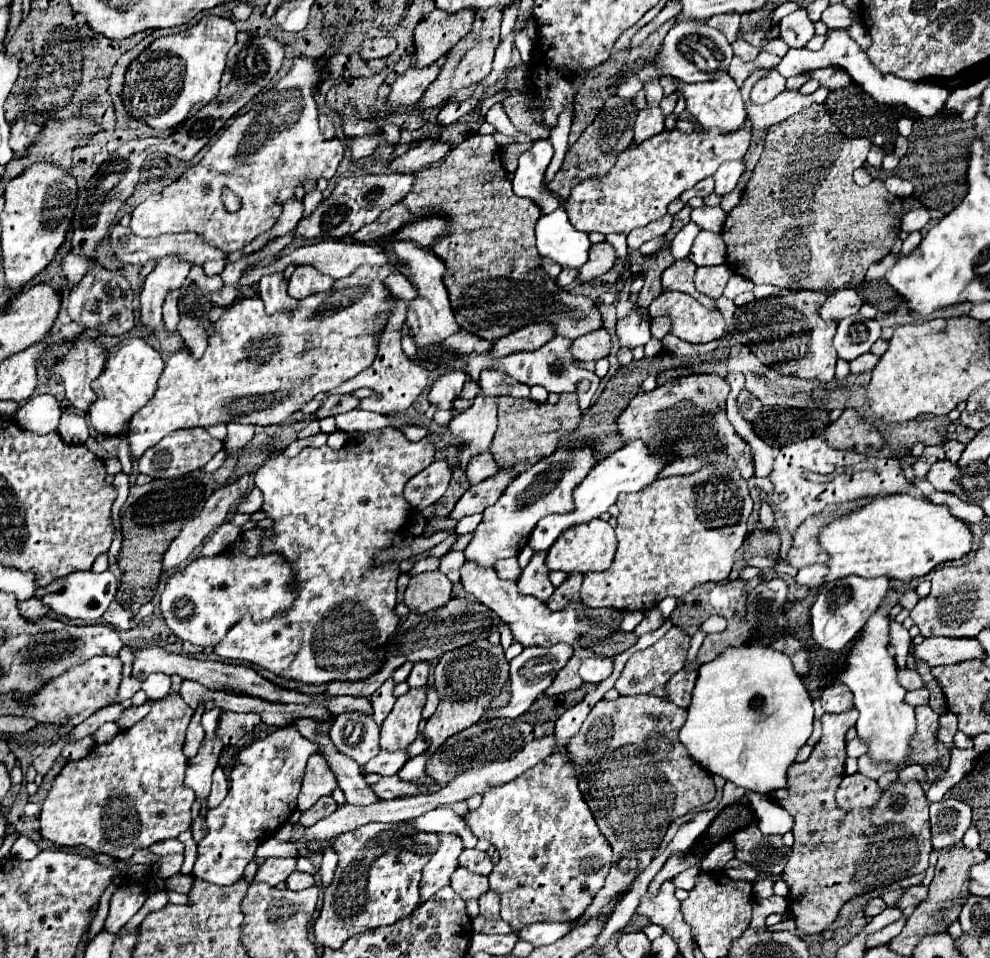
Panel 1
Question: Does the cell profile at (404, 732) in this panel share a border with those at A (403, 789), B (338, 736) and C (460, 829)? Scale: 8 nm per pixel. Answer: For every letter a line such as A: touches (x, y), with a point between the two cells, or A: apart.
A: apart
B: touches (379, 738)
C: apart

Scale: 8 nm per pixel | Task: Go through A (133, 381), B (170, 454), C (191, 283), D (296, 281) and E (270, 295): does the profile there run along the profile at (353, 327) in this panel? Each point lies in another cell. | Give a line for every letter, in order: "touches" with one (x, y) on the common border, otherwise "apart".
A: touches (151, 399)
B: touches (171, 433)
C: touches (204, 350)
D: touches (318, 293)
E: touches (276, 310)

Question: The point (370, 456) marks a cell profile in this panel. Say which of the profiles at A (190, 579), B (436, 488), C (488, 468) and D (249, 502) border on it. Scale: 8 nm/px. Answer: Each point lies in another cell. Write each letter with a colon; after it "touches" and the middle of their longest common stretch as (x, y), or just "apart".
A: touches (280, 610)
B: touches (409, 481)
C: apart
D: touches (262, 496)

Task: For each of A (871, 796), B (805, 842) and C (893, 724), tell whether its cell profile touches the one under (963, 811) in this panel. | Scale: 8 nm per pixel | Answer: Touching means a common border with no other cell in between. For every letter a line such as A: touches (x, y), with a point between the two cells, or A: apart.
A: apart
B: touches (930, 827)
C: apart

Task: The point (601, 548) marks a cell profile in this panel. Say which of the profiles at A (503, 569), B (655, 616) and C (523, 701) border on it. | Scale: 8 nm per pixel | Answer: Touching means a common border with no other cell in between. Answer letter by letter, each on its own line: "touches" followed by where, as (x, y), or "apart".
A: apart
B: apart
C: apart

